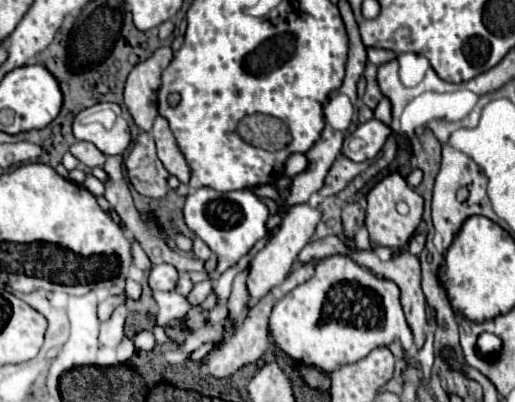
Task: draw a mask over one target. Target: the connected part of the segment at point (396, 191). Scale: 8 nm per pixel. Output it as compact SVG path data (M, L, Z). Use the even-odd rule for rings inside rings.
M390 173L386 175L380 183L372 187L368 193L368 209L366 209L366 229L370 233L370 241L376 245L384 245L390 249L400 249L408 243L408 239L414 235L420 219L422 219L422 209L424 209L424 199L420 193L408 187L406 179L400 173ZM404 203L408 207L408 213L400 213L398 205Z

